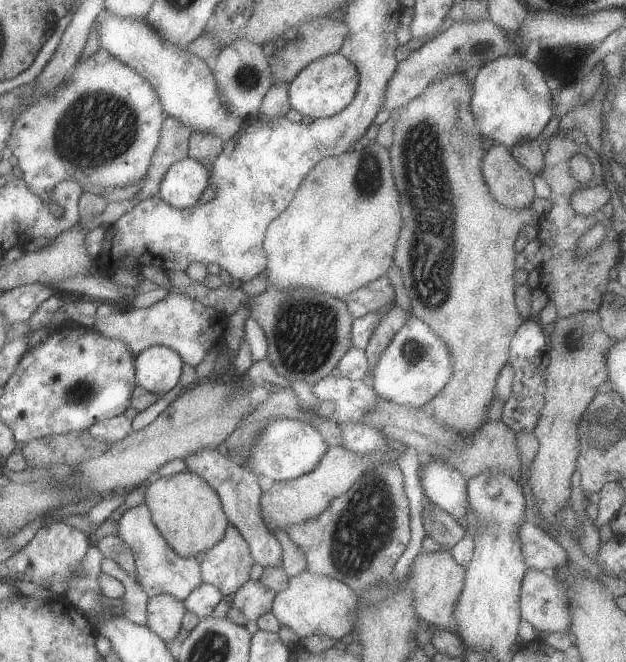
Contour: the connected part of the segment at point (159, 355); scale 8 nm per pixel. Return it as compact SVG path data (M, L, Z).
M166 345L147 348L136 361L140 386L162 396L181 384L187 363L181 352Z

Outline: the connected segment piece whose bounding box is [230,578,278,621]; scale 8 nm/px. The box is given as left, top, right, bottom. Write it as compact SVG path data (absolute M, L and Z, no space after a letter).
M250 579L230 599L232 606L240 607L250 620L258 621L261 616L273 610L278 593L261 579Z

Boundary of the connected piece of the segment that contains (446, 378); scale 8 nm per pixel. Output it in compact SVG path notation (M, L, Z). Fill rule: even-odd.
M414 316L394 337L390 348L380 358L372 376L375 389L382 399L401 405L428 408L430 403L448 386L455 373L454 354L446 339L425 320Z

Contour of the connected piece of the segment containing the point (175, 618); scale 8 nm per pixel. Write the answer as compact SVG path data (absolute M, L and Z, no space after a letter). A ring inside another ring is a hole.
M164 593L151 597L149 602L149 625L168 642L178 638L189 613L185 601Z

